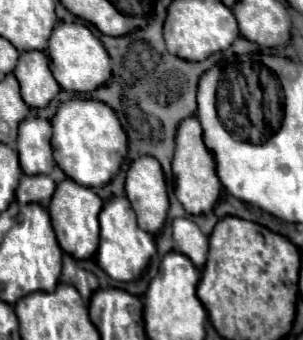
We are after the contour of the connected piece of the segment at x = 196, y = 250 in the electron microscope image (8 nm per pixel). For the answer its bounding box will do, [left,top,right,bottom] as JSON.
[174,220,208,270]

